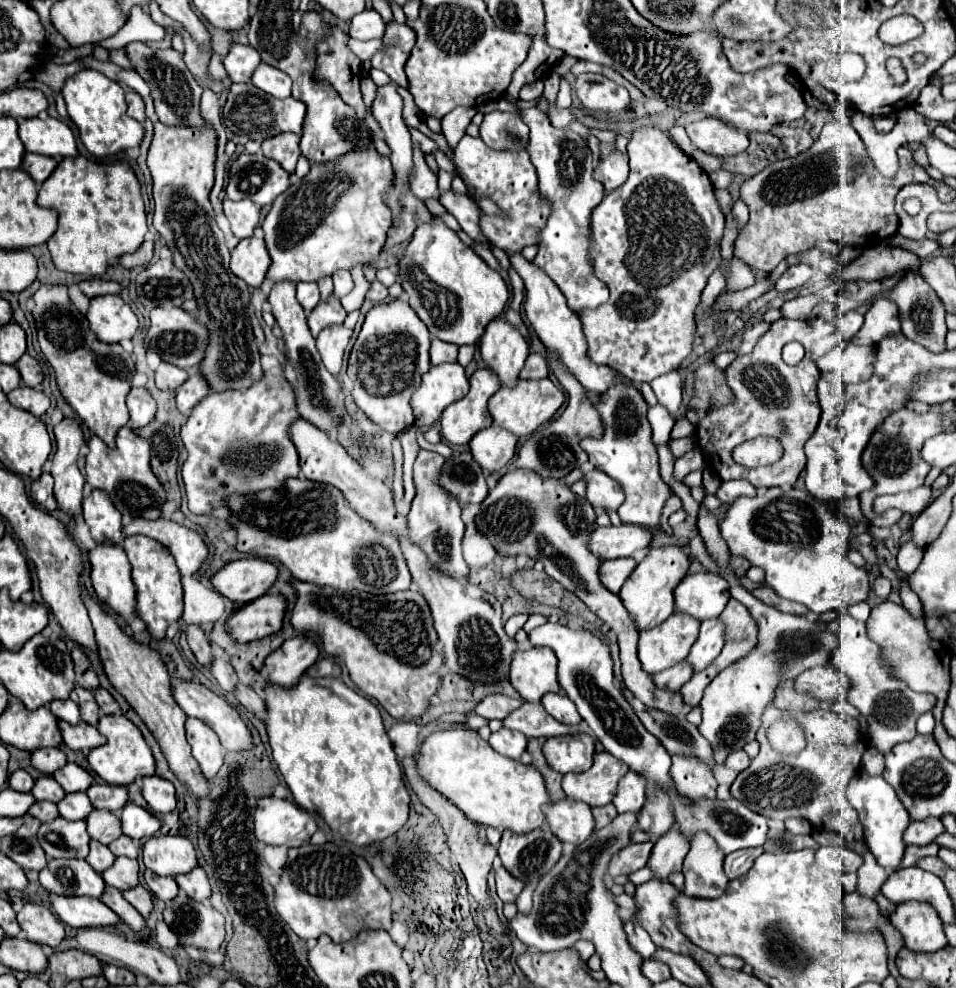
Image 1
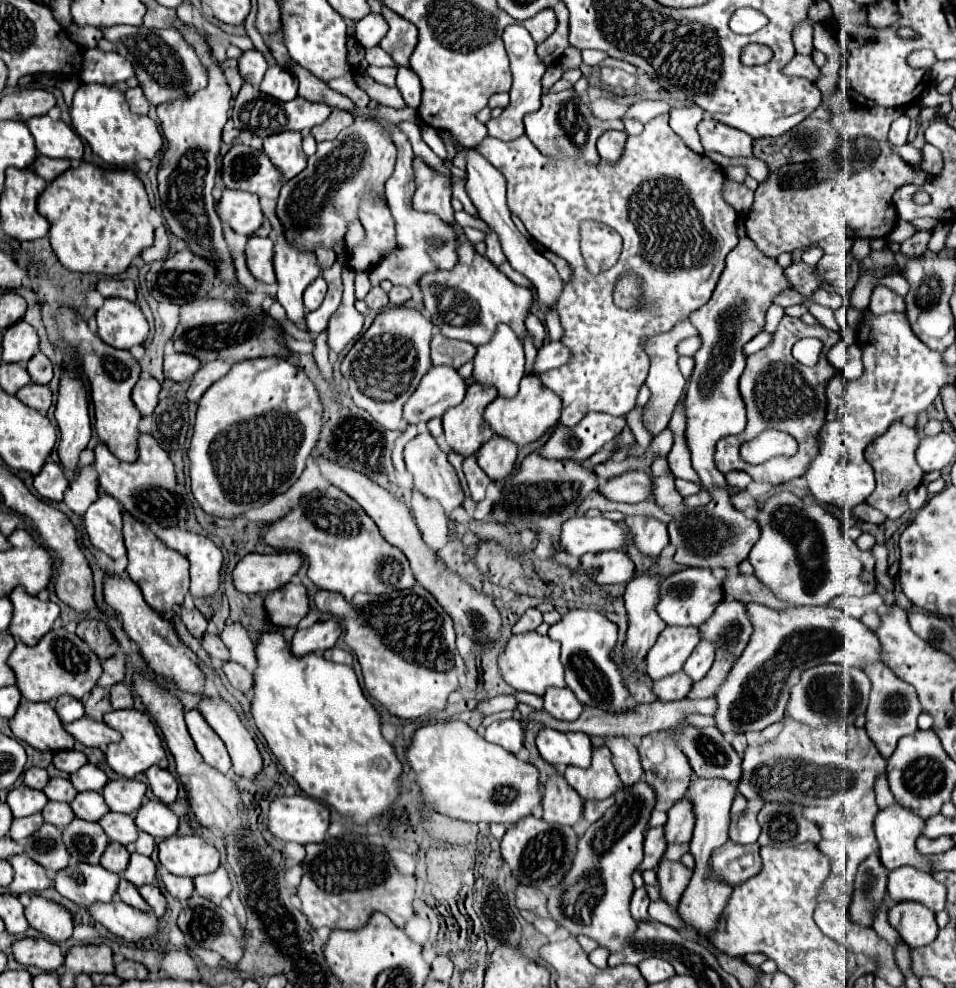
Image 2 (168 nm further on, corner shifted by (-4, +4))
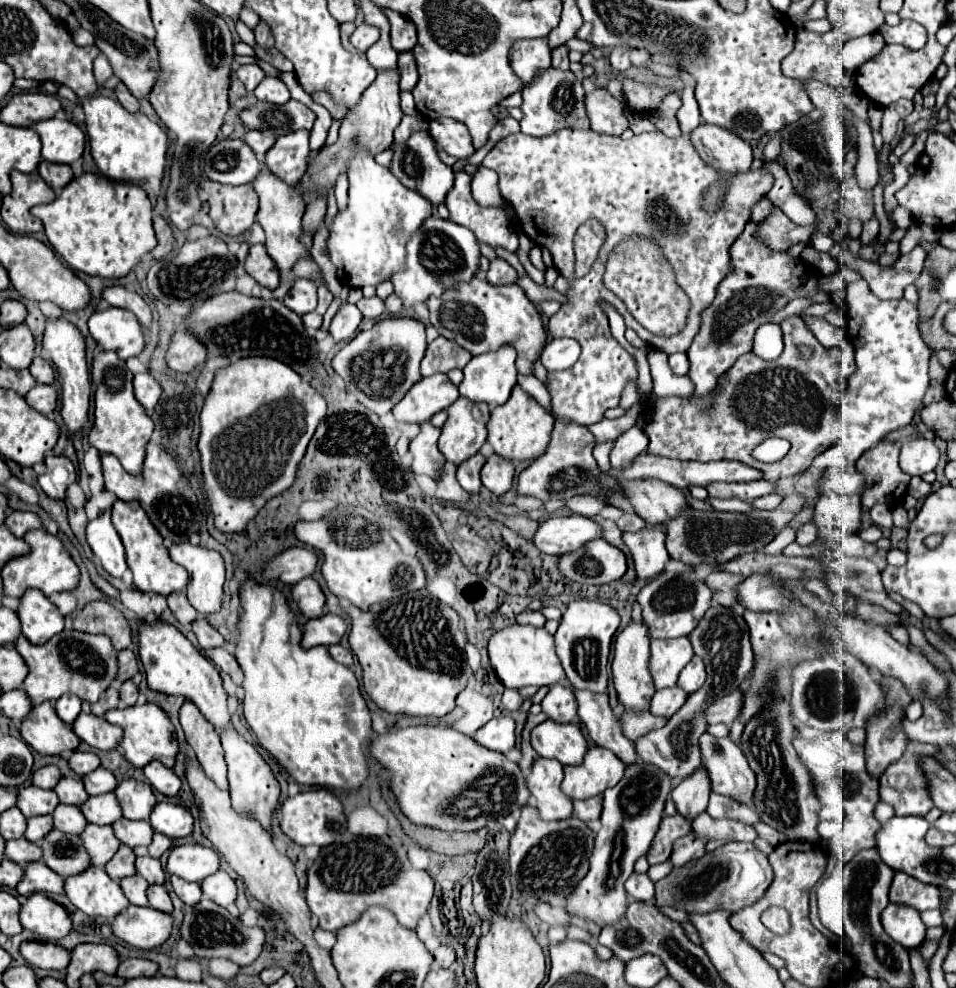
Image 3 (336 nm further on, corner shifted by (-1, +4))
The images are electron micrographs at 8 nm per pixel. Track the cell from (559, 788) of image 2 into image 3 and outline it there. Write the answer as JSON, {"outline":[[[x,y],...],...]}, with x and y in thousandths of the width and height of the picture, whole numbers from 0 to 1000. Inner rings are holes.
{"outline":[[[564,766],[551,786],[551,799],[562,809],[562,821],[570,831],[597,827],[597,809],[587,801],[589,774],[585,770]]]}

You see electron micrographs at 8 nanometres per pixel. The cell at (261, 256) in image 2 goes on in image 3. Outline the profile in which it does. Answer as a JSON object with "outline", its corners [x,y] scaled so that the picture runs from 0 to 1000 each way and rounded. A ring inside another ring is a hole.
{"outline":[[[263,248],[258,264],[256,264],[256,274],[275,290],[288,293],[292,288],[292,278],[290,270],[286,270],[286,264],[281,262],[279,254],[275,248]]]}

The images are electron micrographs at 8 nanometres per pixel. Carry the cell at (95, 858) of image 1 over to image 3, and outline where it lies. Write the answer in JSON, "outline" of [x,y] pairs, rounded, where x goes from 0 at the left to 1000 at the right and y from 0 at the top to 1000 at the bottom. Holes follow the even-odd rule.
{"outline":[[[127,855],[124,861],[118,865],[118,869],[110,876],[110,882],[120,892],[135,888],[135,886],[141,886],[141,863],[135,857]]]}

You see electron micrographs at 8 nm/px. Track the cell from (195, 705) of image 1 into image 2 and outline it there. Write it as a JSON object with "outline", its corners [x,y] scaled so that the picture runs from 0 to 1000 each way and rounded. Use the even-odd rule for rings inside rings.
{"outline":[[[213,705],[207,718],[218,730],[218,734],[234,750],[243,768],[243,780],[249,786],[266,788],[274,780],[274,766],[264,744],[253,734],[247,720],[236,710],[222,707],[222,705],[220,707]]]}

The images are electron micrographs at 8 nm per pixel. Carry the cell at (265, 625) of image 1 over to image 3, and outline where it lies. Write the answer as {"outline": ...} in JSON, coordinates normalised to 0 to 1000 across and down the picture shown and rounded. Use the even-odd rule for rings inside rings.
{"outline":[[[319,584],[313,590],[309,590],[304,594],[304,604],[321,627],[329,627],[336,622],[340,612],[340,602],[325,584]]]}

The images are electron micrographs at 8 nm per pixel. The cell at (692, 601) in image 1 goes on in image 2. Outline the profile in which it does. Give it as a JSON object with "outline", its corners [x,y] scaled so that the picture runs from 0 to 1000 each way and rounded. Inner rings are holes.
{"outline":[[[715,576],[707,578],[690,588],[690,608],[686,612],[688,622],[695,627],[697,633],[709,633],[709,635],[732,635],[736,629],[741,629],[755,608],[755,586],[749,586],[743,576]]]}

